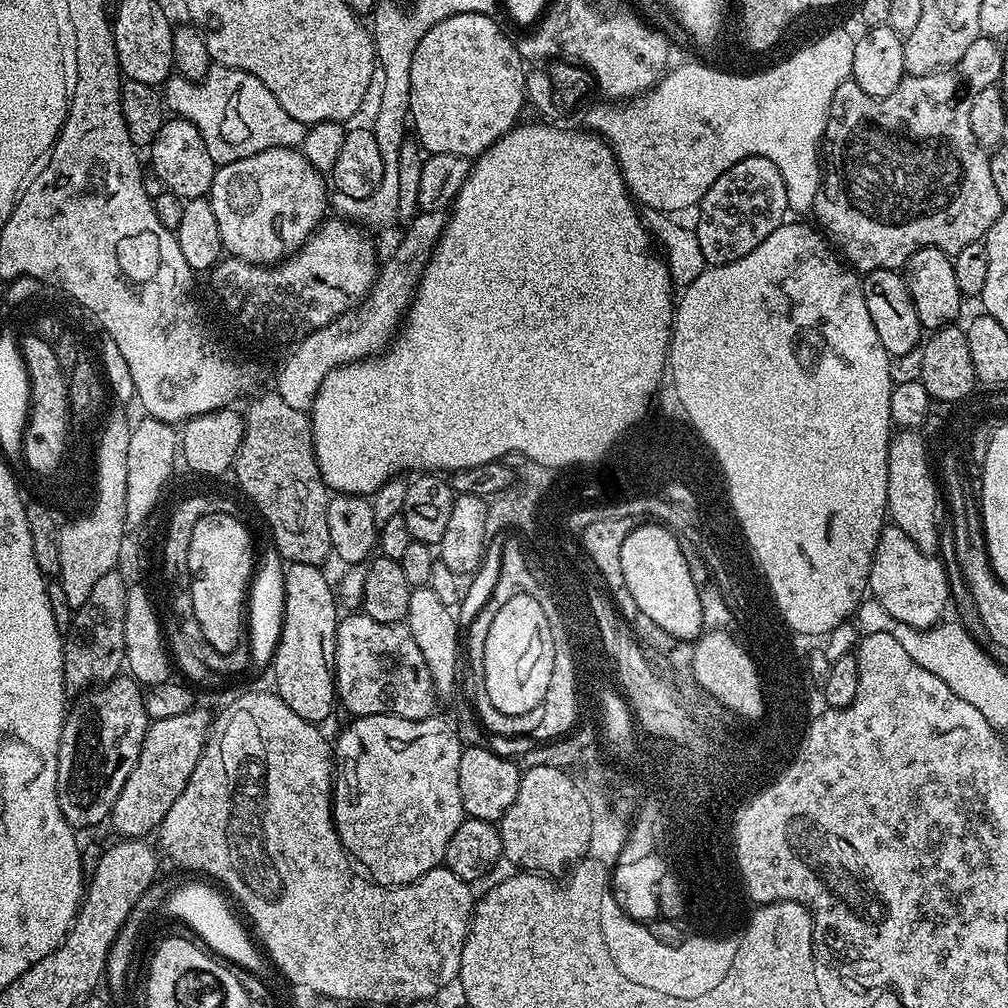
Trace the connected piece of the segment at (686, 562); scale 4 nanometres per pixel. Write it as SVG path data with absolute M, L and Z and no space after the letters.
M644 522L644 525L633 527L626 542L622 544L622 578L626 578L626 586L630 586L630 594L634 594L634 602L647 614L652 624L662 626L668 634L678 642L695 641L703 630L703 612L699 601L699 590L694 584L689 557L684 557L680 544L675 540L673 529L659 522Z

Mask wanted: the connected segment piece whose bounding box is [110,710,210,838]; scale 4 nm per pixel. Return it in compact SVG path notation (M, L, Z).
M199 710L149 723L142 754L138 754L138 762L130 770L130 778L126 778L126 786L122 786L112 807L110 824L120 831L121 837L144 838L149 835L147 832L159 829L170 806L186 790L186 782L190 782L190 774L194 774L194 766L204 752L209 731L210 716Z

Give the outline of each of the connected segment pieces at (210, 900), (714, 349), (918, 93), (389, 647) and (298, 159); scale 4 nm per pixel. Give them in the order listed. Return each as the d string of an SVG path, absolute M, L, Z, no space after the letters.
M200 882L200 883L204 883L204 884L184 884L184 885L182 885L181 886L181 888L180 889L178 889L177 890L177 892L176 893L174 893L173 894L173 896L172 897L170 897L169 898L169 900L168 900L168 912L169 912L169 914L170 915L172 915L173 916L173 918L174 919L176 919L176 920L181 920L181 922L182 923L184 923L185 924L185 926L186 927L188 927L188 928L193 928L193 930L194 931L196 931L197 932L197 934L198 935L200 935L201 936L201 938L199 937L199 939L201 940L201 941L203 941L203 943L205 944L205 945L207 945L207 947L209 948L209 949L211 949L211 951L213 952L213 953L215 953L215 955L217 955L217 956L222 956L222 957L224 957L225 958L225 960L229 960L229 961L232 961L234 964L236 964L236 965L240 965L242 968L245 968L245 970L247 970L247 972L254 972L254 973L257 973L257 974L260 974L260 973L263 973L263 968L264 968L264 964L266 965L266 960L265 960L265 957L262 955L262 952L261 952L261 949L259 948L259 950L258 949L256 949L255 948L255 946L257 947L257 945L254 943L254 940L253 940L253 937L250 935L250 932L249 932L249 929L247 928L247 927L245 927L245 925L243 924L243 923L241 923L241 921L238 919L238 916L237 916L237 913L235 912L235 911L233 911L233 909L230 907L230 904L229 904L229 901L227 900L227 899L225 899L225 897L223 896L223 895L221 895L221 893L219 892L219 891L217 891L217 889L215 888L215 887L213 887L213 885L211 884L211 883L208 883L208 882Z
M785 222L781 224L762 246L754 246L746 258L738 258L738 262L729 264L717 264L715 266L705 267L704 273L683 289L684 297L680 300L680 305L675 305L674 321L678 324L678 343L676 357L672 359L672 369L676 371L676 385L680 387L680 396L684 396L684 405L687 412L692 412L694 426L699 426L700 433L708 436L708 444L716 448L719 460L724 460L724 469L728 480L732 480L732 497L734 498L734 507L740 508L740 520L744 528L748 528L750 546L756 547L758 562L764 563L764 569L768 576L772 576L772 585L774 585L775 596L780 596L780 604L783 612L788 612L788 620L796 624L796 628L803 629L804 638L812 636L827 637L829 632L834 630L834 626L845 623L859 608L861 600L865 599L869 591L868 575L872 565L872 555L876 549L876 543L880 537L880 532L886 526L886 509L888 506L888 466L887 466L887 442L889 441L889 427L892 423L890 414L890 394L894 387L890 378L890 357L886 346L882 346L882 341L878 338L878 330L874 330L874 322L870 318L870 310L866 310L866 298L864 297L864 285L861 277L847 263L842 262L841 257L830 247L829 241L815 227L807 228L804 224L791 224Z
M980 35L974 42L970 42L970 50L966 50L966 54L955 66L941 68L939 72L927 72L924 76L905 75L888 96L868 96L866 90L862 90L862 86L858 86L851 78L841 82L838 90L832 95L832 108L828 111L828 125L822 141L822 187L816 195L814 217L816 216L815 223L819 231L831 241L835 251L857 273L867 274L883 268L903 269L911 256L923 248L937 248L948 256L956 256L958 250L970 246L970 242L983 241L990 226L994 226L994 222L1005 212L1006 206L1002 198L998 198L998 189L994 186L994 178L990 174L989 153L980 147L980 143L974 138L974 130L970 130L970 102L973 91L981 86L995 85L1003 74L1003 58L1006 52L1005 49L996 47L1000 47L997 41Z
M348 614L336 625L336 695L339 703L344 703L356 718L376 713L427 720L433 715L432 707L438 703L426 658L422 658L422 650L418 650L418 642L409 634L407 623L374 622L374 618L363 614Z
M294 148L262 150L250 158L219 165L210 199L224 252L248 264L271 266L287 260L304 247L325 219L327 191L322 173L310 166L303 151Z

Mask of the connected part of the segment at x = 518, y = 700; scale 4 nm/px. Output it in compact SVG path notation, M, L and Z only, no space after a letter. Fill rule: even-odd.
M520 592L502 606L484 643L484 689L502 714L526 714L543 705L550 670L554 670L554 635L547 614L527 592Z

